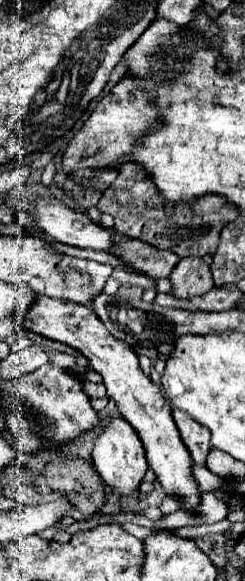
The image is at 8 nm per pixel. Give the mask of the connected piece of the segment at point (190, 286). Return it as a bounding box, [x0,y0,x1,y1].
[170,257,214,299]

